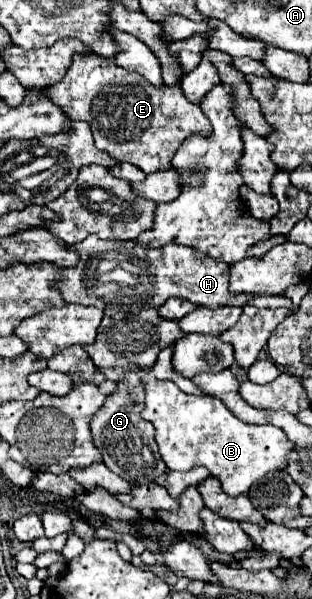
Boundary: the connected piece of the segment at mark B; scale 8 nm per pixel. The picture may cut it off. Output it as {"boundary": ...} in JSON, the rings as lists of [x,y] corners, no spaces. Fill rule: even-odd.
{"boundary":[[[137,365],[99,371],[111,381],[121,379],[127,373],[135,373],[143,379],[147,397],[141,415],[155,425],[155,441],[167,469],[189,471],[203,465],[215,479],[219,479],[227,495],[237,497],[241,493],[247,493],[249,487],[257,479],[265,477],[269,471],[281,471],[287,467],[285,455],[293,449],[293,443],[279,427],[243,423],[221,403],[221,399],[209,395],[187,395],[173,381],[159,381],[149,371],[143,371]]]}

